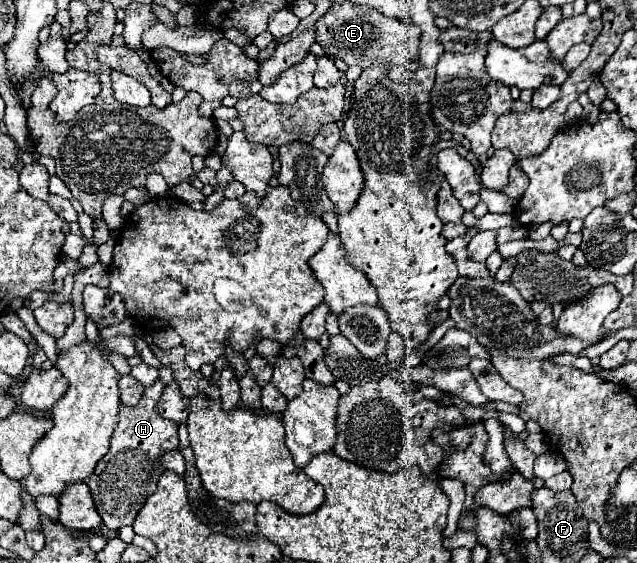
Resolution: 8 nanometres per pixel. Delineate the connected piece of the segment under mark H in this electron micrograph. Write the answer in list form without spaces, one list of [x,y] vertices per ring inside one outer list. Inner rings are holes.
[[[156,380],[154,386],[144,390],[140,402],[134,408],[120,406],[120,420],[110,438],[110,450],[98,462],[92,476],[86,480],[92,492],[94,506],[102,516],[102,522],[110,530],[118,530],[134,522],[146,498],[156,490],[158,478],[162,474],[160,458],[166,452],[178,448],[178,424],[162,418],[156,410],[162,390],[164,390],[164,384]]]

